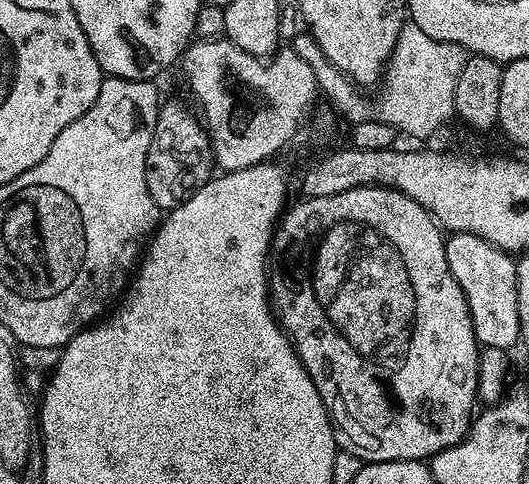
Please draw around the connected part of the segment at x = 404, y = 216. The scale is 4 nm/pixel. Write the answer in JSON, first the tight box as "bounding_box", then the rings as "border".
{"bounding_box":[267,187,481,464],"border":[[[356,187],[347,189],[347,193],[306,198],[301,202],[305,203],[297,203],[294,207],[292,204],[277,220],[271,244],[271,258],[267,264],[269,298],[277,322],[293,340],[293,348],[297,350],[311,381],[315,381],[319,397],[323,397],[323,405],[333,423],[333,433],[337,436],[338,448],[359,457],[362,464],[367,464],[394,463],[400,459],[425,461],[437,452],[455,445],[460,439],[464,439],[475,418],[473,406],[478,406],[479,403],[477,366],[481,357],[471,325],[471,313],[467,309],[467,297],[463,297],[463,289],[459,281],[455,281],[447,265],[446,236],[437,220],[423,209],[423,205],[411,201],[411,197],[394,187]]]}

